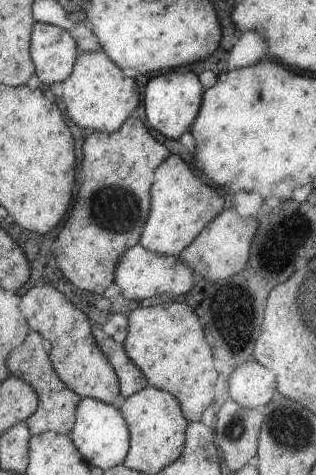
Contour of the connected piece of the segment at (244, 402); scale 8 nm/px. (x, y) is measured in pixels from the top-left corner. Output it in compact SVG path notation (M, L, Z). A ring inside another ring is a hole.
M255 361L236 365L227 381L230 399L244 408L259 409L277 394L274 374Z

